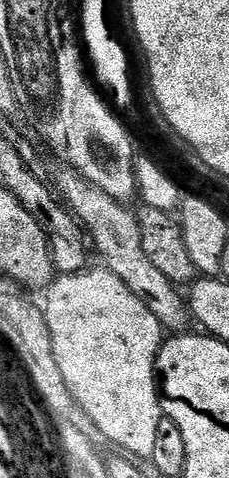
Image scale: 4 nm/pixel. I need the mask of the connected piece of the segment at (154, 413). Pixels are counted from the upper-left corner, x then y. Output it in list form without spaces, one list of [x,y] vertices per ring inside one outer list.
[[[88,268],[79,274],[59,274],[46,291],[45,313],[49,336],[53,340],[53,356],[57,356],[57,368],[61,368],[61,376],[65,376],[69,392],[89,412],[101,432],[105,432],[120,451],[150,459],[157,441],[159,422],[165,416],[155,376],[155,361],[165,341],[165,331],[157,316],[149,312],[144,302],[113,271],[98,269]]]

